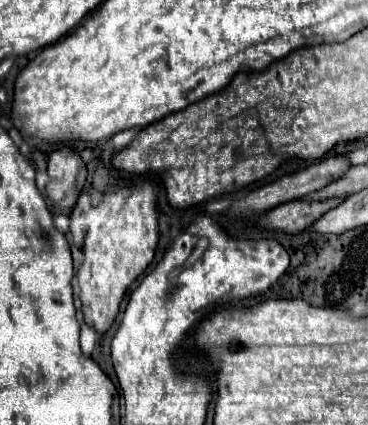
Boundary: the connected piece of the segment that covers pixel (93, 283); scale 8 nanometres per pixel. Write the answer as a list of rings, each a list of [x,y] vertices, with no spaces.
[[[143,183],[137,187],[111,189],[107,195],[103,195],[97,207],[91,207],[89,195],[81,193],[75,205],[77,211],[85,209],[83,213],[85,225],[79,223],[79,219],[75,221],[71,219],[73,243],[79,249],[83,245],[83,229],[85,229],[85,245],[83,245],[85,261],[77,273],[81,313],[85,323],[101,335],[113,325],[119,313],[119,305],[131,283],[149,267],[149,263],[155,257],[155,247],[159,241],[155,199],[157,199],[157,187],[153,183]]]

